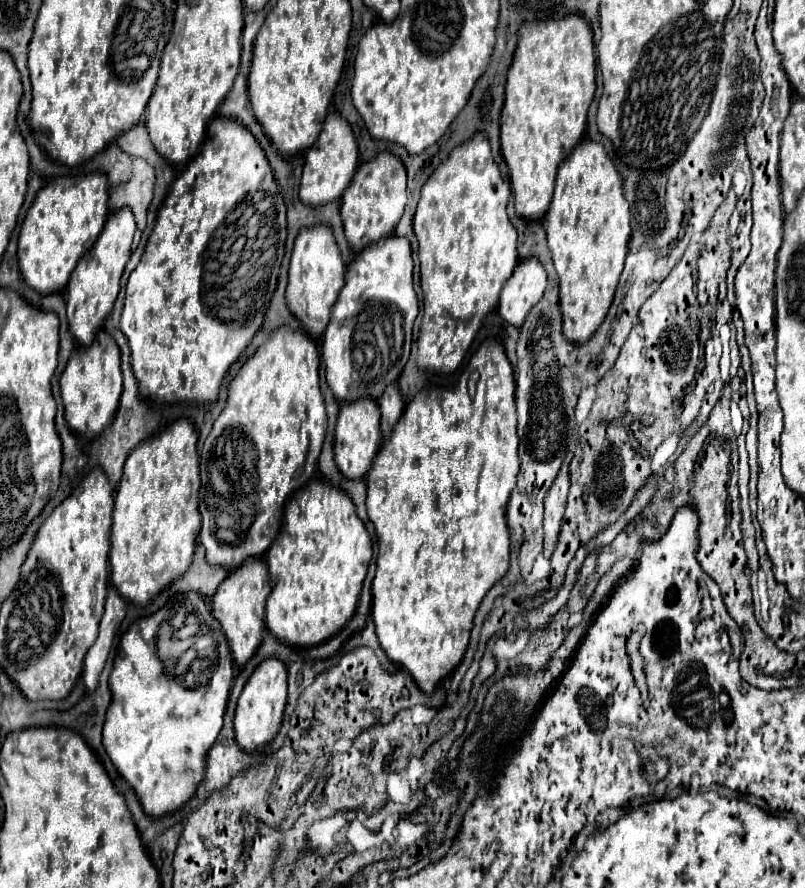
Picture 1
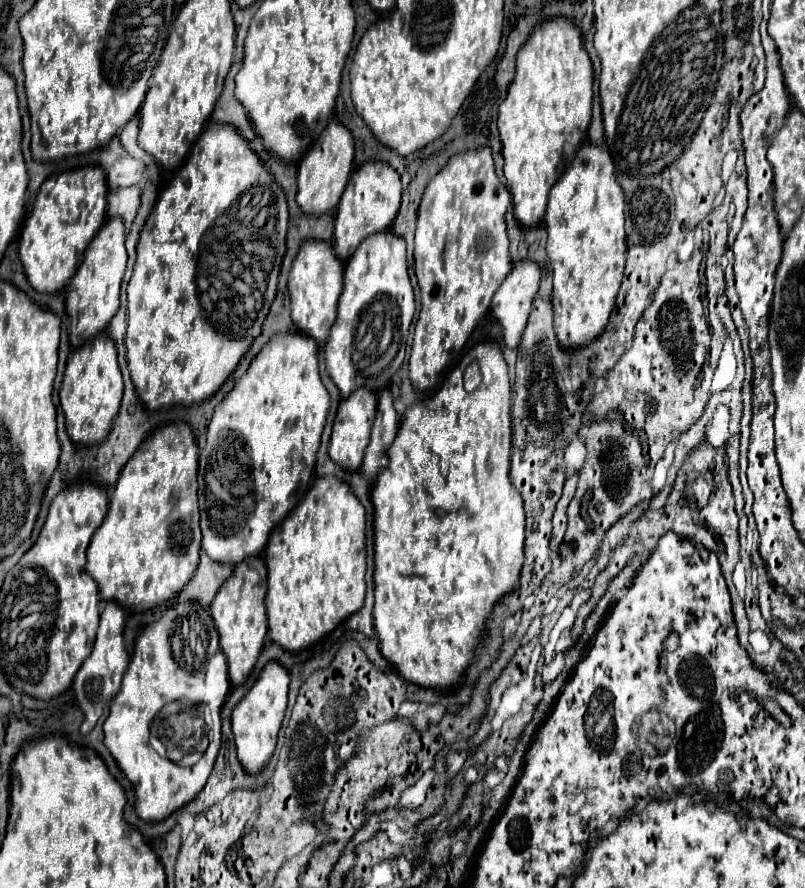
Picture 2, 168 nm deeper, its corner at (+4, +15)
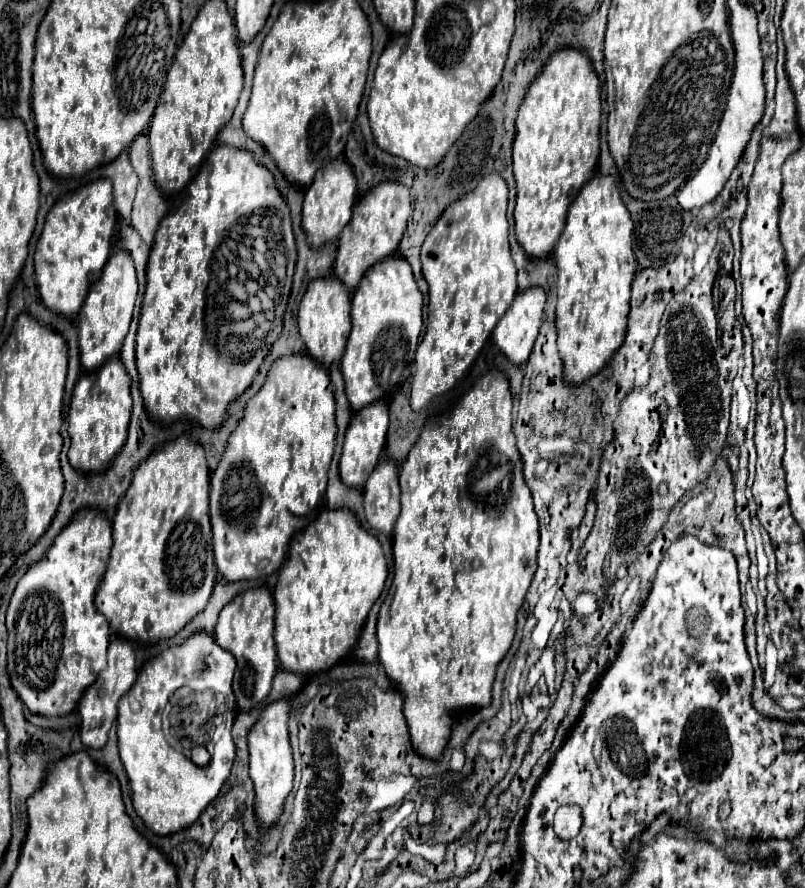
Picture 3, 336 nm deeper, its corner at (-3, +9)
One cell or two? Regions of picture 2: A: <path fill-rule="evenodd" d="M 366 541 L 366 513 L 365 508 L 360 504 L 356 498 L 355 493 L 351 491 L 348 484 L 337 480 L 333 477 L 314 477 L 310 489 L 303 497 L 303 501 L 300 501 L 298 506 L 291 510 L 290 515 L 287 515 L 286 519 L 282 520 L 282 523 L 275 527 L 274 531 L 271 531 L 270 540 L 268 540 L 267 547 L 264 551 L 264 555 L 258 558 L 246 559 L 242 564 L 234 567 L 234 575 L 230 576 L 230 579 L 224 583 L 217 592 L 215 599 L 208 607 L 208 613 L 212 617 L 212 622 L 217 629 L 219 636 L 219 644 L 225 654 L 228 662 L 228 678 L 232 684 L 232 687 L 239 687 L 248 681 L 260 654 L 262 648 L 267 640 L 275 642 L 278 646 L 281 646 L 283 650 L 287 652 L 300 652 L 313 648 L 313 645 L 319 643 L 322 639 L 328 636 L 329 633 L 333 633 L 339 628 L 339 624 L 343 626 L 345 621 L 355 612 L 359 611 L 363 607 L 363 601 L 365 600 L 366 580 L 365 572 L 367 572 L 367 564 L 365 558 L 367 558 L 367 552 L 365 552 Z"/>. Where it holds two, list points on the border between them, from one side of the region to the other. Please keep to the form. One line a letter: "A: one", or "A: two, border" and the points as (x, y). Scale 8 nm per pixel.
A: two, border (263, 556), (267, 576), (264, 606), (267, 617), (268, 639)

